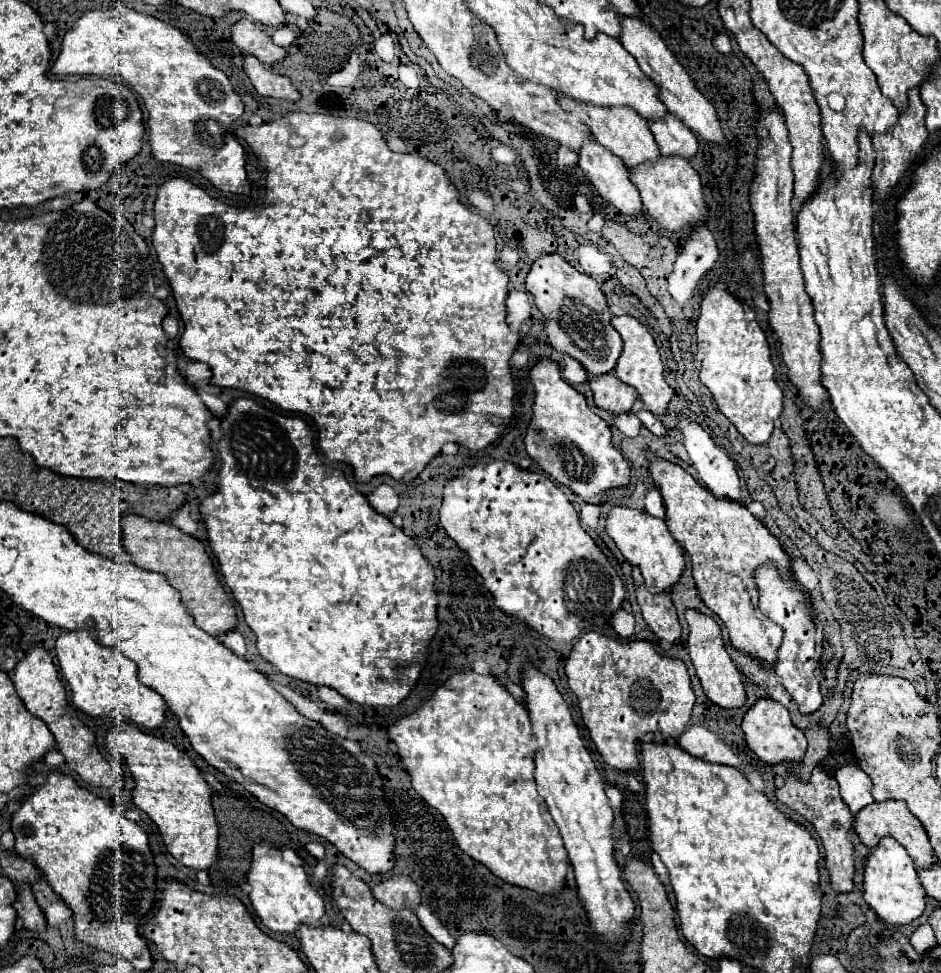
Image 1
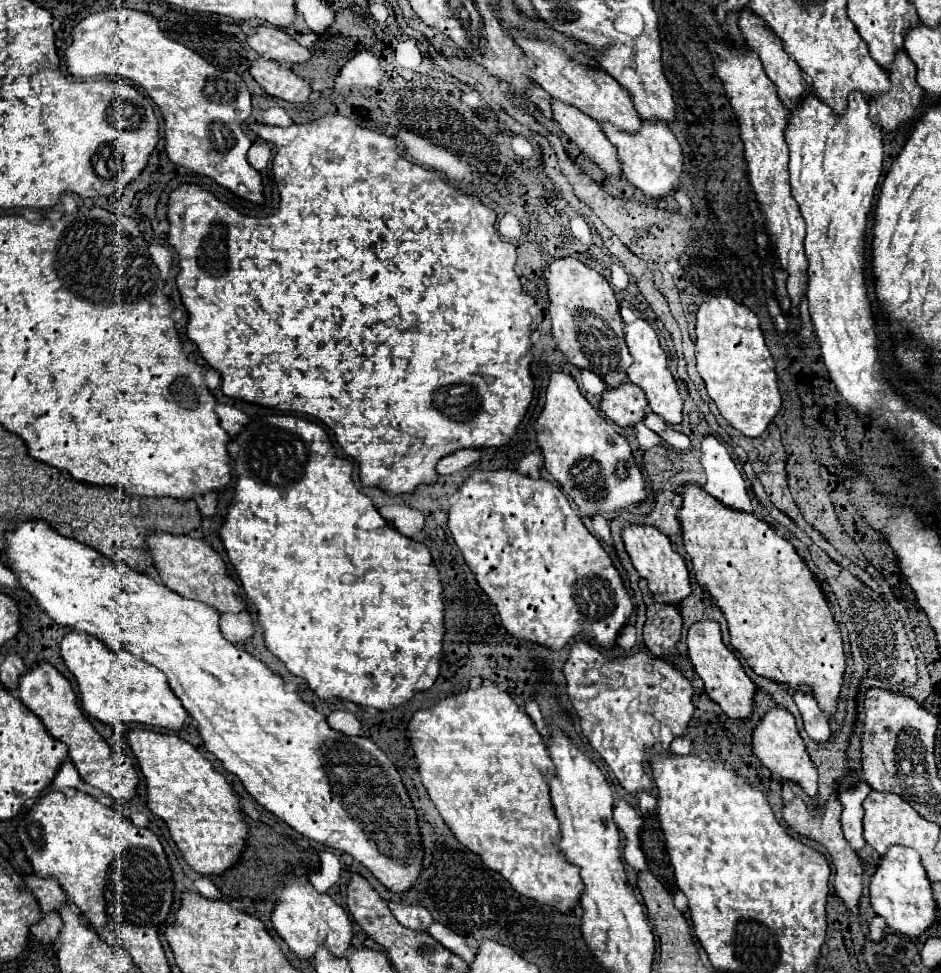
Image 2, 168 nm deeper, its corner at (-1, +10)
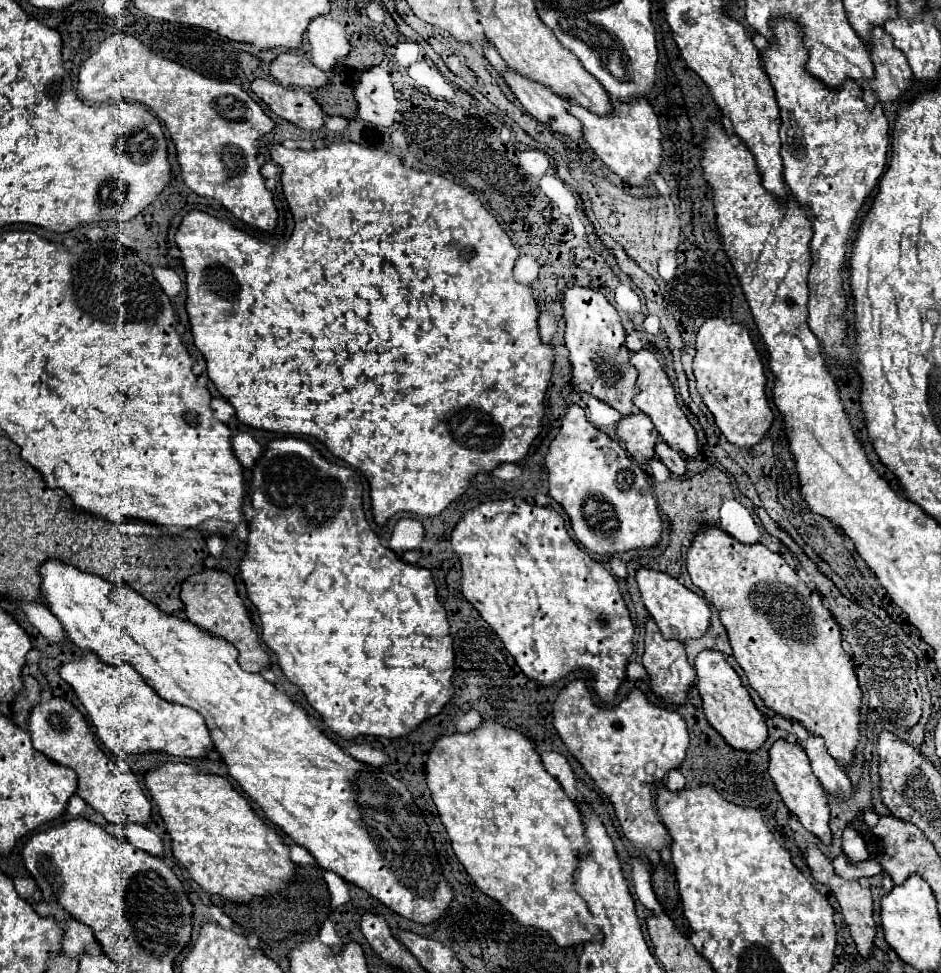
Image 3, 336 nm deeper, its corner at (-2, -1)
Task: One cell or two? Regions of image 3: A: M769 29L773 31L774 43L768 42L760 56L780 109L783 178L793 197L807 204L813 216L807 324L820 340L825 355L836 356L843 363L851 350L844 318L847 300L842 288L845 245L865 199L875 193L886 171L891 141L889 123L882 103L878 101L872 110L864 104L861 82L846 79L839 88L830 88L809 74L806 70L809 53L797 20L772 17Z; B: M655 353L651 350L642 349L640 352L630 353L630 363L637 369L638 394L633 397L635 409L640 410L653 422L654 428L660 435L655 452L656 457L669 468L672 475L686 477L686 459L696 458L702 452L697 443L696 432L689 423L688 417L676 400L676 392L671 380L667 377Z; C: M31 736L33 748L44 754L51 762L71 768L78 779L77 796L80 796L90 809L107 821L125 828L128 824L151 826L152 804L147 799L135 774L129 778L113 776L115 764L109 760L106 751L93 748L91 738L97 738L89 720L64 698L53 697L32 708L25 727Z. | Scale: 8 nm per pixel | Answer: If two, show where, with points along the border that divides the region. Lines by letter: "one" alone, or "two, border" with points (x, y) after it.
A: one
B: two, border (661, 440), (673, 448), (685, 457)
C: one

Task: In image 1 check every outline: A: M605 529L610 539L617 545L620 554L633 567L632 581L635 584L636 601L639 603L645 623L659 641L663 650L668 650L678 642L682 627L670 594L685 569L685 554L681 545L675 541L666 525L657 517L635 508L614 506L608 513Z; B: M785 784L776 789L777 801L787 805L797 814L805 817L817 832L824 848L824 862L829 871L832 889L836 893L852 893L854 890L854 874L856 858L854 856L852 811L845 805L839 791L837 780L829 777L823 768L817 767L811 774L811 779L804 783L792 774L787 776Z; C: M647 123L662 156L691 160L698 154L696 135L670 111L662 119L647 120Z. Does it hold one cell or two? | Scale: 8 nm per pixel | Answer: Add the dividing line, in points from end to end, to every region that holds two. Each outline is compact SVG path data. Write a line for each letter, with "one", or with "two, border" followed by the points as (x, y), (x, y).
A: two, border (633, 568), (636, 567), (639, 570), (644, 586), (652, 594), (669, 592)
B: one
C: one

